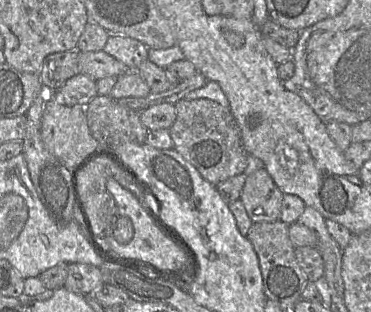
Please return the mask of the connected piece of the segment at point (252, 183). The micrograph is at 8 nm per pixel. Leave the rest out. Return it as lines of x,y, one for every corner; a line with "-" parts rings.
265,168
245,179
240,201
253,223
280,221
283,193

